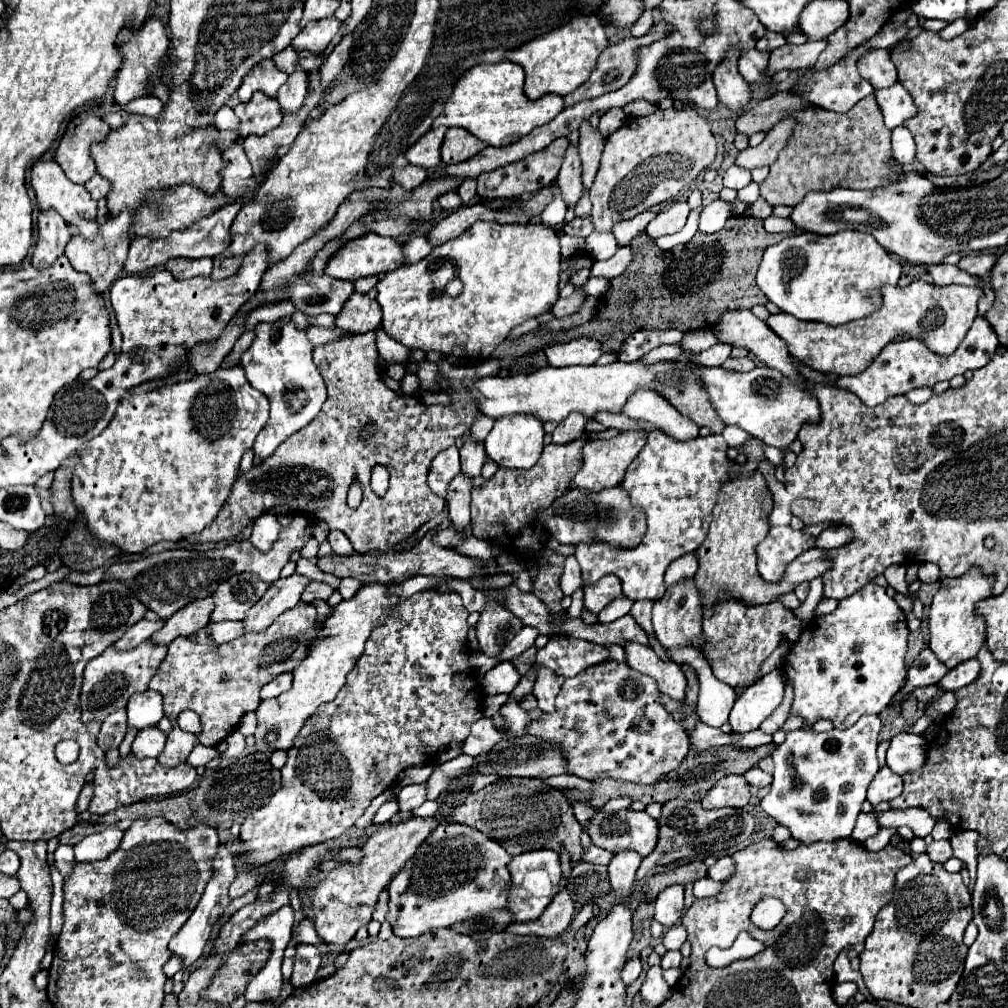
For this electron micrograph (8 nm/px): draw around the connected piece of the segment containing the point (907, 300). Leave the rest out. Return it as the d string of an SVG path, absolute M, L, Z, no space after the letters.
M912 281L908 287L884 287L884 303L876 313L838 327L820 325L816 321L796 321L786 313L770 315L766 323L788 343L790 355L808 367L834 375L858 375L876 359L884 341L912 337L924 341L924 345L938 355L954 353L976 319L976 305L982 295L984 291L980 287L938 287L924 281Z

